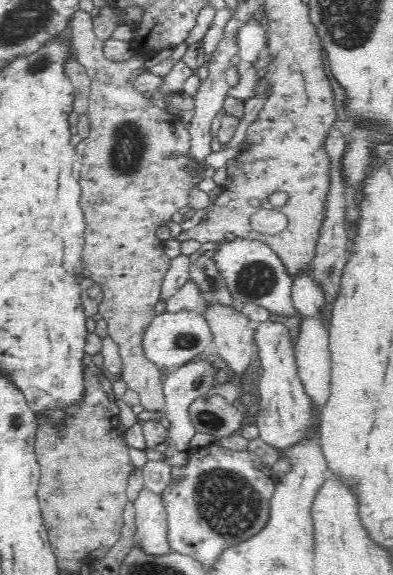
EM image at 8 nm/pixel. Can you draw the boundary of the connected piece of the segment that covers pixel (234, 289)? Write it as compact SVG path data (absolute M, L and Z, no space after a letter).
M240 236L226 241L225 238L214 242L212 257L210 257L217 272L225 281L231 297L239 304L250 302L267 309L270 313L298 319L298 313L290 301L291 275L286 264L276 251L262 240Z

